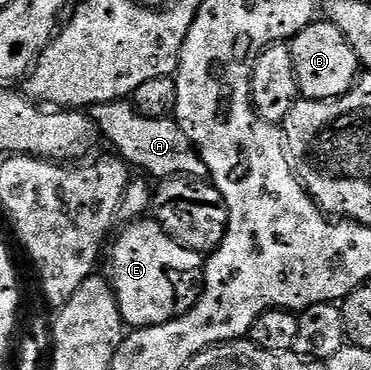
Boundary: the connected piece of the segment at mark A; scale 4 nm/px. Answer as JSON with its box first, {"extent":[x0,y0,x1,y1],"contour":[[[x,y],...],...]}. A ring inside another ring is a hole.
{"extent":[90,99,208,178],"contour":[[[128,99],[91,106],[90,116],[98,127],[101,138],[105,142],[109,141],[116,148],[113,150],[123,157],[129,166],[136,168],[137,165],[138,168],[145,169],[149,178],[208,177],[208,168],[200,157],[200,152],[192,146],[192,140],[172,117],[150,119],[139,113]]]}

